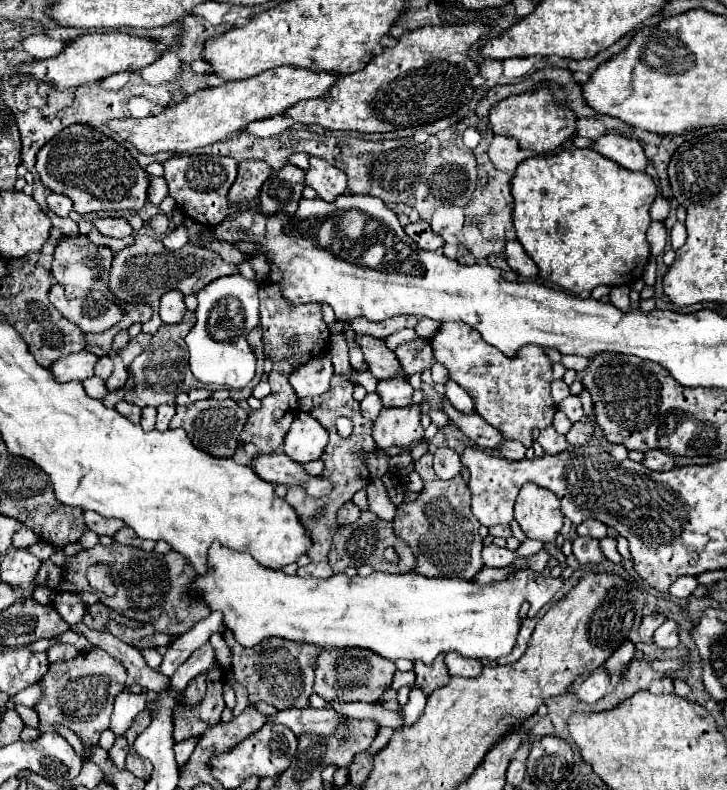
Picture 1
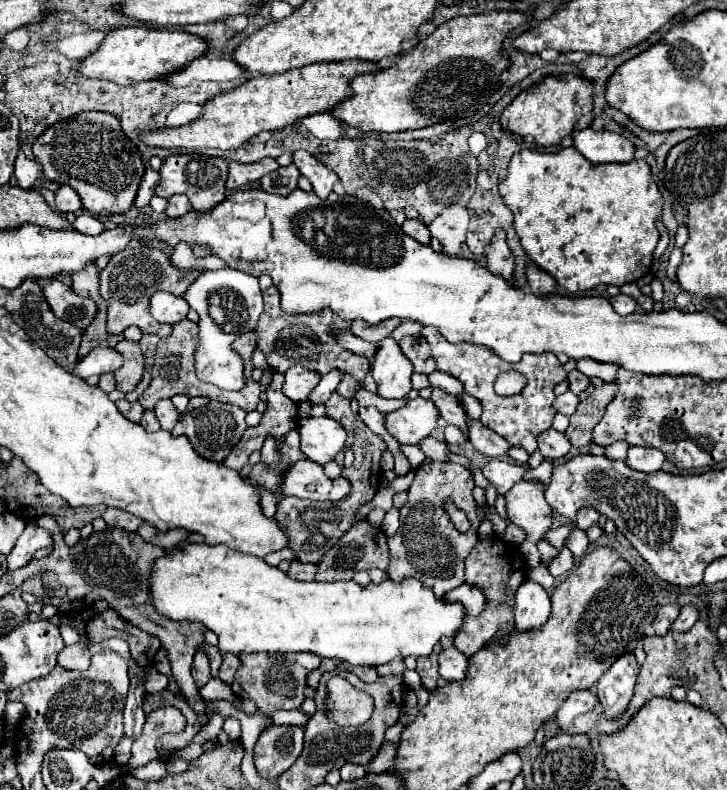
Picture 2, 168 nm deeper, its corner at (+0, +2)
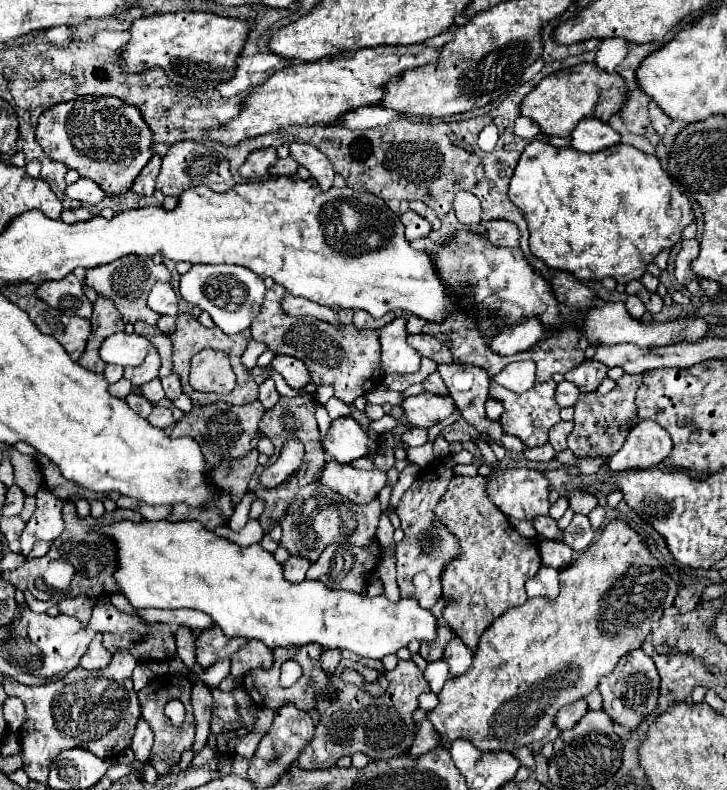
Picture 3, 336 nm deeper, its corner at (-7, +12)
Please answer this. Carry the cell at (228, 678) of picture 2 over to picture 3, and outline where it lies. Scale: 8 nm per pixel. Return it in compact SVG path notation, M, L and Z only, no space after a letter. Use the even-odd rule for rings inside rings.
M251 641L245 649L239 649L231 657L231 675L241 679L249 669L271 669L273 667L273 651L265 647L261 641Z

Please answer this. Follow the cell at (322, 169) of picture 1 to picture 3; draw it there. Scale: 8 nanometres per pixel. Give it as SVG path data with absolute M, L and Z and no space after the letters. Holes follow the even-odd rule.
M291 143L289 149L291 149L291 157L313 175L313 179L319 183L321 191L327 191L333 185L335 171L333 171L329 159L317 147L311 147L307 143Z

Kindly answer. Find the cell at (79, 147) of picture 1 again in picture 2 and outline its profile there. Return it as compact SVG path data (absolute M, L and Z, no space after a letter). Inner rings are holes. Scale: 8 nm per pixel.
M84 111L78 113L66 121L60 121L52 125L46 133L42 133L34 145L32 145L36 161L42 165L42 173L48 181L54 181L58 185L70 185L80 201L82 207L92 213L92 215L114 215L114 213L126 213L134 205L138 185L144 175L144 163L142 157L136 149L136 145L122 133L118 119L110 113L100 113L100 111Z

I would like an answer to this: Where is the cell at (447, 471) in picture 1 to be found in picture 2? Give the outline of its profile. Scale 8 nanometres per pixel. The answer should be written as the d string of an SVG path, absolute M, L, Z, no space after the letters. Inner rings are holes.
M426 437L426 439L422 439L420 449L432 461L438 461L438 463L448 463L450 461L450 449L448 449L448 443L444 443L444 441L438 441L434 437Z

